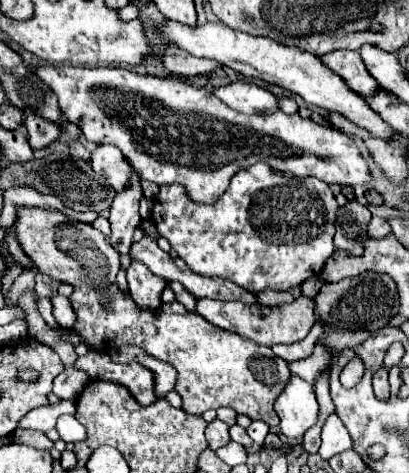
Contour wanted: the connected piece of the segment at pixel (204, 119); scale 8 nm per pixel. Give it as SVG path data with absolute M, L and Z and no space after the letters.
M38 66L34 68L36 76L40 80L44 80L52 90L54 94L58 96L58 104L60 104L60 110L62 114L78 124L86 136L86 140L94 142L94 144L114 144L122 150L122 154L126 156L126 160L130 160L130 164L134 166L136 174L140 176L140 180L150 180L158 186L162 184L182 184L188 192L188 198L194 200L194 202L200 202L200 204L214 204L220 194L226 192L228 188L228 182L230 178L242 170L242 168L248 168L252 166L254 162L266 162L270 168L274 168L276 172L292 172L294 176L314 176L314 178L320 178L322 182L326 184L340 184L340 186L356 186L356 184L366 184L370 182L370 170L368 170L368 164L366 160L362 158L358 146L354 144L354 140L346 134L342 134L340 130L336 128L330 128L330 126L322 126L322 124L316 124L312 118L300 118L300 114L284 114L282 110L276 110L276 112L262 112L262 114L252 114L252 116L246 116L246 114L240 114L232 108L228 108L224 102L220 102L212 92L208 90L202 90L202 88L194 88L190 84L184 84L182 80L178 78L156 78L156 76L142 76L142 74L136 74L132 70L124 70L124 68L80 68L80 66Z

